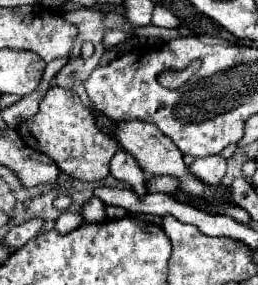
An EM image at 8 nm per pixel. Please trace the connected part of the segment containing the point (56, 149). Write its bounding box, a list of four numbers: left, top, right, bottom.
[19,87,119,181]

